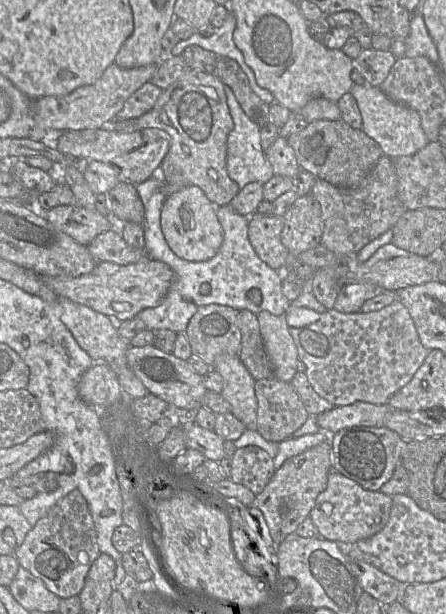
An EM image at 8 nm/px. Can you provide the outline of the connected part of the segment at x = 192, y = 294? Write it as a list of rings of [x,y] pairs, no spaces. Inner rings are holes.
[[[157,175],[137,184],[136,190],[145,210],[143,228],[146,255],[165,263],[174,272],[173,283],[162,303],[135,316],[145,323],[147,329],[185,333],[190,319],[197,310],[210,304],[229,306],[238,311],[249,310],[256,315],[262,311],[268,311],[275,316],[286,314],[290,302],[282,292],[283,272],[269,267],[254,251],[248,236],[249,217],[237,213],[230,205],[216,207],[217,217],[223,229],[223,243],[210,260],[191,262],[179,258],[170,249],[163,235],[160,216],[167,195],[162,179]],[[204,283],[211,286],[208,295],[200,293],[200,287]]]

